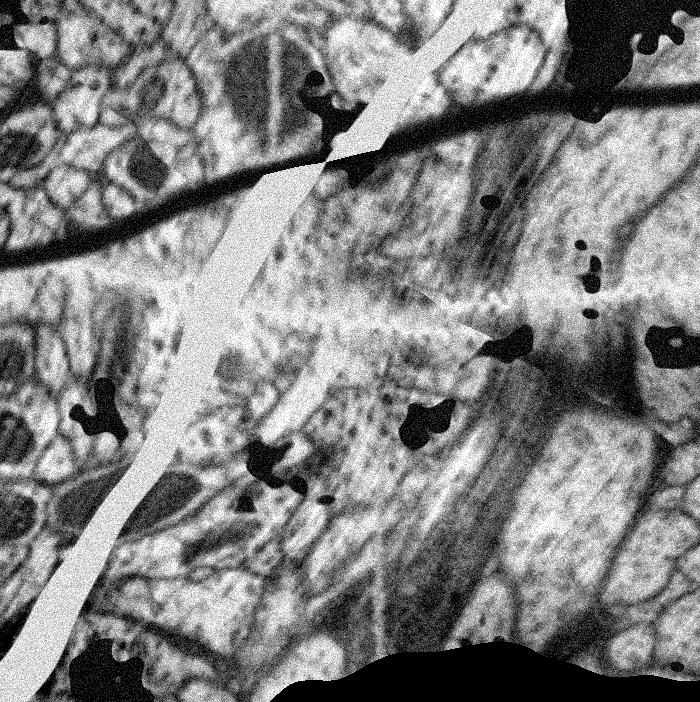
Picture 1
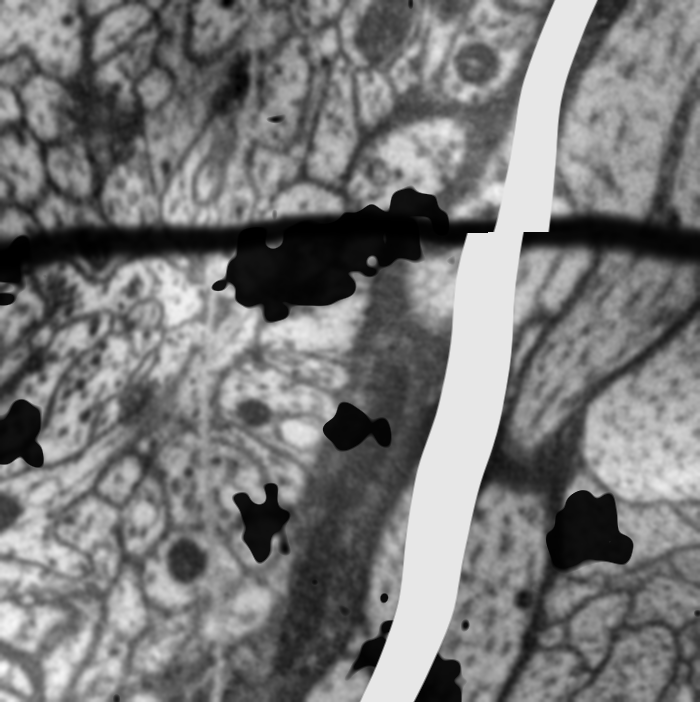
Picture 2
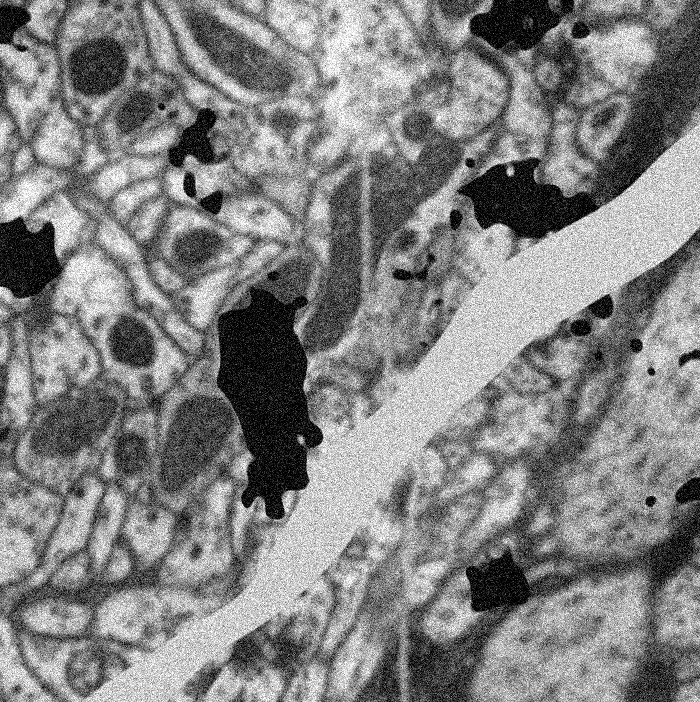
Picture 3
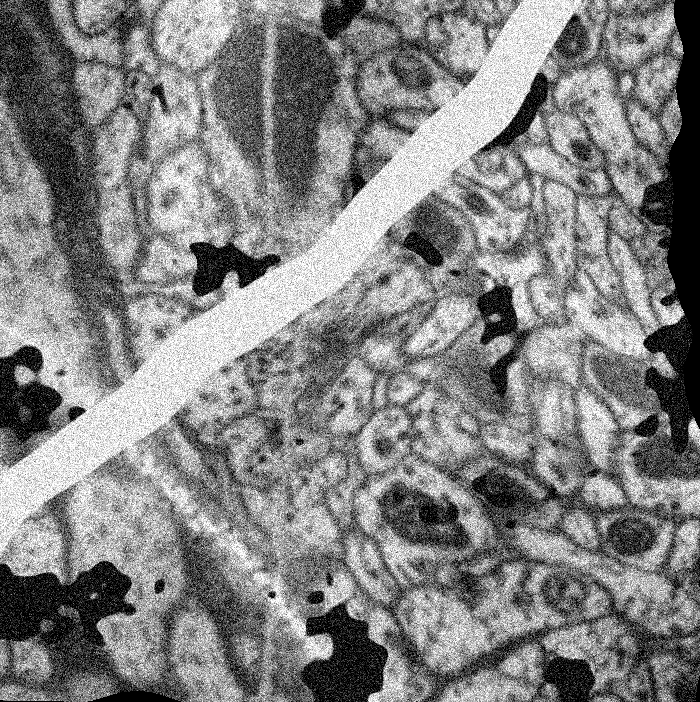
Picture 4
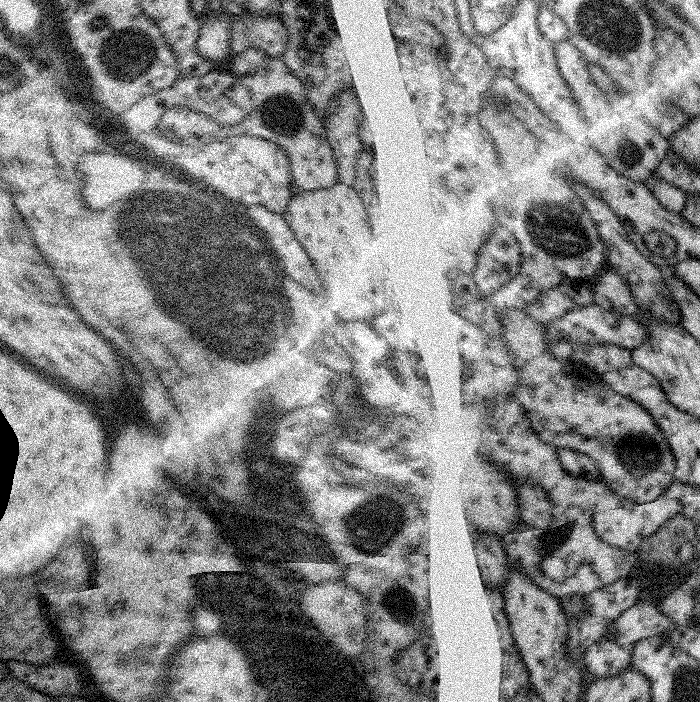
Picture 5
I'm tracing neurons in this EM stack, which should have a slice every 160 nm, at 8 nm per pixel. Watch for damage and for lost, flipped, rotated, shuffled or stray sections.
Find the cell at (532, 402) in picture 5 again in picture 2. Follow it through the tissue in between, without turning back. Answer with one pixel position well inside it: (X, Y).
(96, 378)

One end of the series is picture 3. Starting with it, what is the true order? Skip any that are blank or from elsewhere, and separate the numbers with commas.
3, 4, 1, 2, 5

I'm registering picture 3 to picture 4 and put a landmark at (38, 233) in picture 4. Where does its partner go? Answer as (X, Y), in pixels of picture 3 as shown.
(663, 337)

